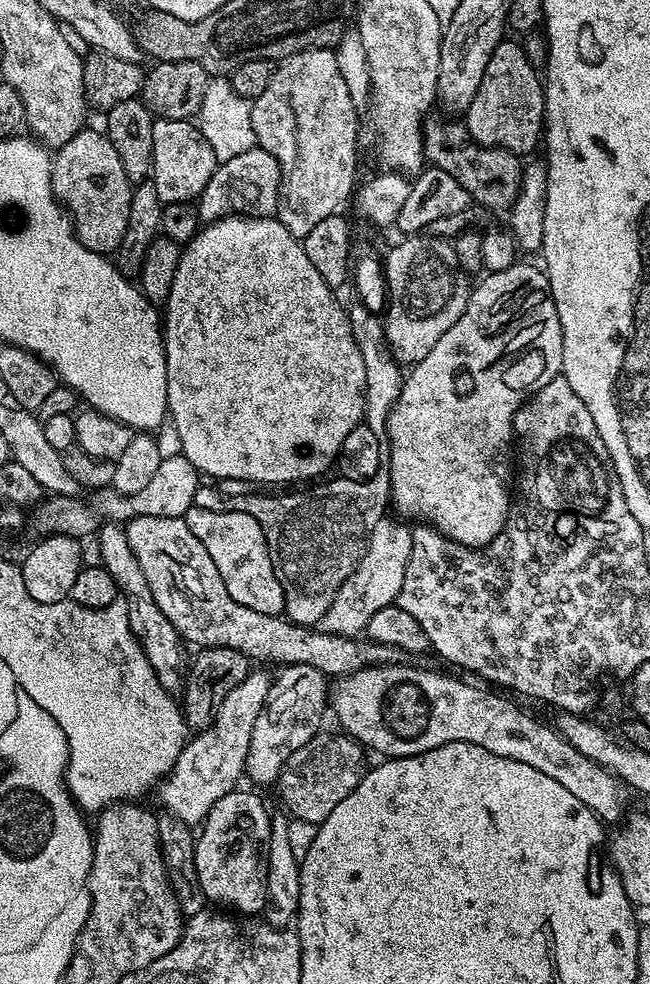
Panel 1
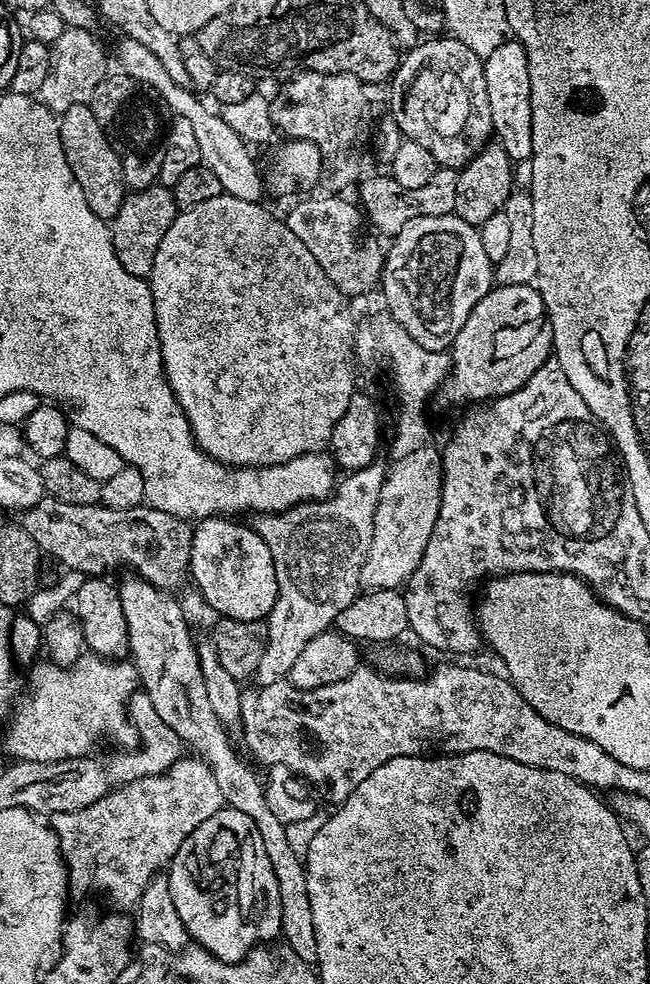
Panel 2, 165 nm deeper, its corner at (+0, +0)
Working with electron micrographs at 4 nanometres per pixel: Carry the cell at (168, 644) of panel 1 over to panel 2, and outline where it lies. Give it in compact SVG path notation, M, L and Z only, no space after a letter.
M135 574L125 575L124 581L119 581L120 598L122 600L122 614L126 616L128 654L130 662L135 666L137 681L141 691L150 698L150 704L158 713L158 718L165 722L166 726L177 734L181 743L188 747L211 771L214 775L214 782L218 785L218 790L222 793L224 803L229 808L242 811L255 824L258 836L262 841L262 848L266 853L266 858L270 861L271 870L274 872L275 882L278 886L279 906L281 909L282 922L280 923L280 933L283 943L288 948L294 950L298 958L308 965L315 965L317 960L317 939L314 936L313 914L310 909L309 891L306 888L306 876L301 857L294 854L290 849L290 842L287 841L286 828L278 818L271 813L266 806L263 783L261 777L256 776L236 754L228 738L229 733L224 724L218 718L214 710L211 709L209 695L206 694L205 680L202 678L200 655L196 642L192 640L192 634L188 626L188 620L184 617L184 612L180 609L180 604L175 600L171 591L155 588L150 582L141 580Z

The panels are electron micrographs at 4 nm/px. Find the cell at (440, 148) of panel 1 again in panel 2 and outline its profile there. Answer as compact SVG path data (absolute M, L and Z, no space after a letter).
M451 34L425 40L425 44L420 42L407 49L390 77L392 120L399 135L434 154L439 167L459 170L494 136L484 62L470 46L462 46Z

